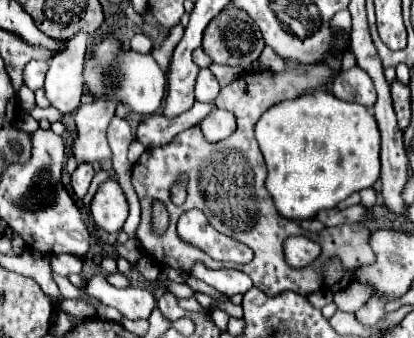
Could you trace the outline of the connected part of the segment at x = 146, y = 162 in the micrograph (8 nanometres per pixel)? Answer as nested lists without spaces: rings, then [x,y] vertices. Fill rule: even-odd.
[[[284,60],[284,64],[286,64],[284,72],[272,72],[270,68],[250,70],[250,72],[244,72],[242,76],[238,76],[228,86],[221,88],[215,104],[220,109],[236,114],[237,128],[232,136],[228,136],[222,142],[208,142],[204,138],[200,126],[192,126],[192,128],[184,130],[182,134],[178,134],[170,144],[146,150],[140,156],[140,160],[132,166],[132,184],[140,198],[140,204],[152,206],[154,200],[160,200],[160,202],[164,202],[164,206],[168,208],[168,214],[170,214],[170,226],[164,236],[156,236],[154,232],[148,230],[146,216],[136,230],[136,240],[160,266],[170,266],[170,268],[184,270],[184,272],[190,272],[190,268],[196,262],[204,262],[206,268],[214,268],[214,270],[226,266],[226,262],[216,262],[210,256],[202,254],[202,250],[198,250],[198,248],[180,248],[180,238],[176,234],[176,222],[178,222],[178,216],[190,208],[202,210],[218,232],[252,248],[254,260],[246,266],[234,264],[234,268],[248,274],[252,278],[254,286],[260,288],[266,296],[280,294],[282,290],[294,290],[294,292],[306,296],[306,294],[310,294],[310,290],[320,290],[322,282],[318,282],[318,266],[322,266],[322,262],[326,262],[326,258],[332,258],[332,256],[338,256],[348,270],[374,262],[374,254],[368,246],[370,232],[364,224],[324,228],[322,232],[312,234],[312,232],[306,232],[298,222],[290,222],[290,220],[282,218],[278,214],[278,210],[274,210],[274,202],[264,186],[266,164],[264,164],[262,152],[258,148],[258,142],[254,138],[254,124],[262,116],[262,112],[268,110],[270,106],[274,106],[282,100],[298,98],[308,90],[324,88],[324,84],[332,82],[332,76],[334,76],[334,70],[322,62],[302,64],[296,60]],[[182,174],[188,176],[188,182],[186,182],[188,196],[186,196],[186,204],[182,204],[182,208],[180,208],[180,206],[172,204],[170,188],[178,182],[178,178]],[[290,236],[306,236],[312,242],[320,244],[322,254],[312,262],[312,272],[298,272],[296,268],[288,266],[288,262],[284,258],[284,240]]]

